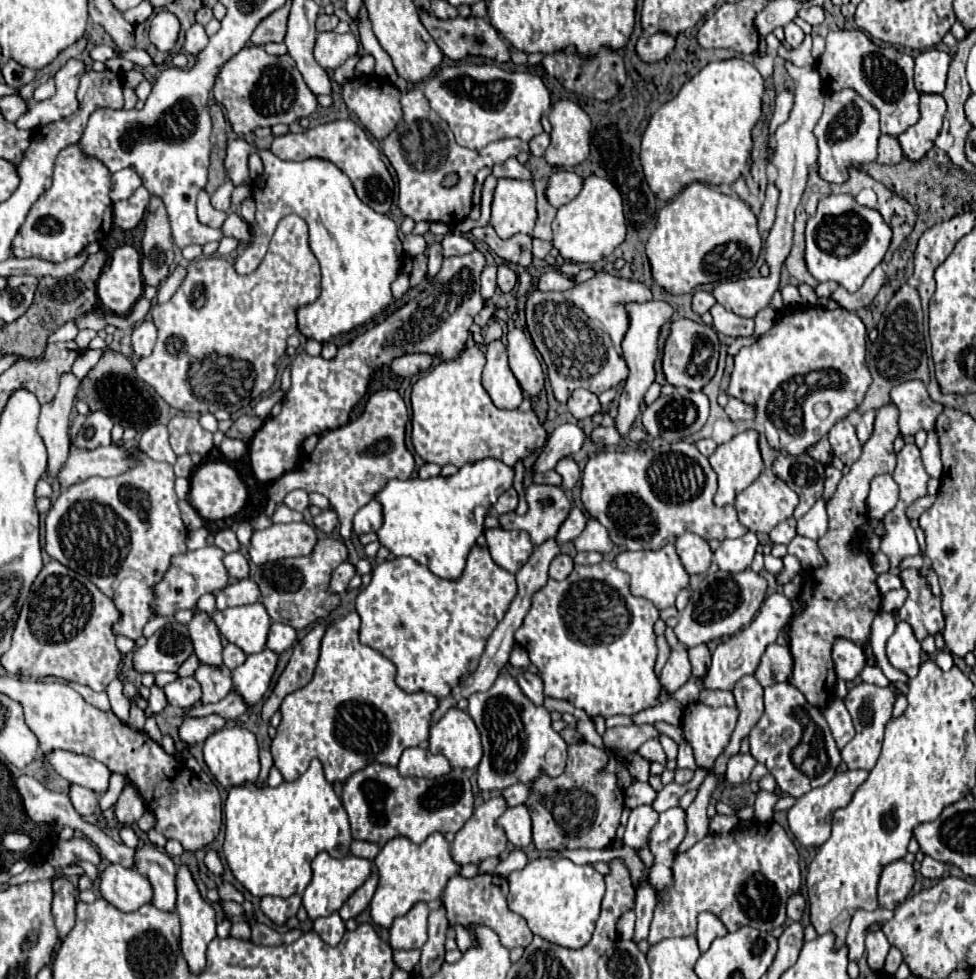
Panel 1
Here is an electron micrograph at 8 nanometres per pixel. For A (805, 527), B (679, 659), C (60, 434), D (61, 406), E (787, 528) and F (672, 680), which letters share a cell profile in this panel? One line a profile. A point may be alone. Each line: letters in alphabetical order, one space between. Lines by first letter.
A
B F
C D
E

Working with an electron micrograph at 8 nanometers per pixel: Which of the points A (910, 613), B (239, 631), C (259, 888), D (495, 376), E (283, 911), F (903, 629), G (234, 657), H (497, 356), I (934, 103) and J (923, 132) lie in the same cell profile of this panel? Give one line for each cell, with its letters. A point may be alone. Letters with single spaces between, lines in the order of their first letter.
A
B
C
D H
E
F
G
I J

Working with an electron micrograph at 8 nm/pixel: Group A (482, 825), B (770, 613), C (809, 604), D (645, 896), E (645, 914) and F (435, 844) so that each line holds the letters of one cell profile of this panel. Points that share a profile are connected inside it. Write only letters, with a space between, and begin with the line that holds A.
A
B
C
D E
F

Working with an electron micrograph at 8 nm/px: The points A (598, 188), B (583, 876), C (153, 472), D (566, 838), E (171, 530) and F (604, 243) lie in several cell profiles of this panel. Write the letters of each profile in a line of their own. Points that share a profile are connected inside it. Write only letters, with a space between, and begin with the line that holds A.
A F
B
C E
D

